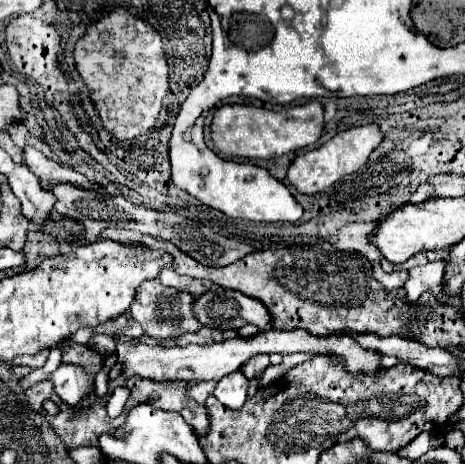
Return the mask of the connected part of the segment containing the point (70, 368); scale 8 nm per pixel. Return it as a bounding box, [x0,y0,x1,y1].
[49,363,93,407]

